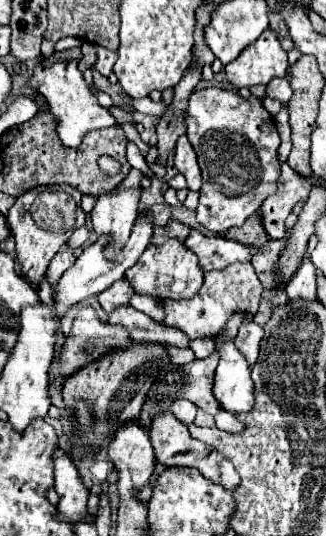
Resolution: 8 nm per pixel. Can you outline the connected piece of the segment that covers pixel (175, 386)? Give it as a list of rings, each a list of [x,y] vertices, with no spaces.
[[[214,352],[208,358],[198,360],[198,362],[190,362],[190,364],[182,364],[182,366],[166,366],[158,374],[156,382],[152,384],[152,388],[146,392],[146,400],[144,400],[142,412],[138,416],[138,424],[142,428],[150,430],[154,416],[160,410],[168,412],[170,410],[170,402],[178,400],[178,398],[186,398],[186,400],[194,402],[198,408],[202,408],[208,414],[218,414],[220,412],[220,404],[216,404],[216,398],[212,396],[212,380],[214,380],[214,370],[216,370],[216,360],[218,360],[218,356]]]

